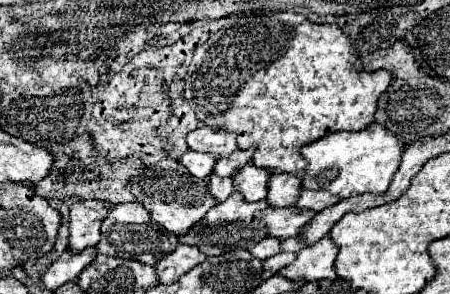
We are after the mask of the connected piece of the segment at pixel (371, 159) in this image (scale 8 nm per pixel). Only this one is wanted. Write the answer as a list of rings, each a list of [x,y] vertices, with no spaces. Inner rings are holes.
[[[376,122],[358,132],[332,132],[300,150],[308,162],[302,174],[302,186],[306,190],[326,190],[338,198],[350,198],[366,192],[384,194],[400,166],[402,148],[402,142]]]

